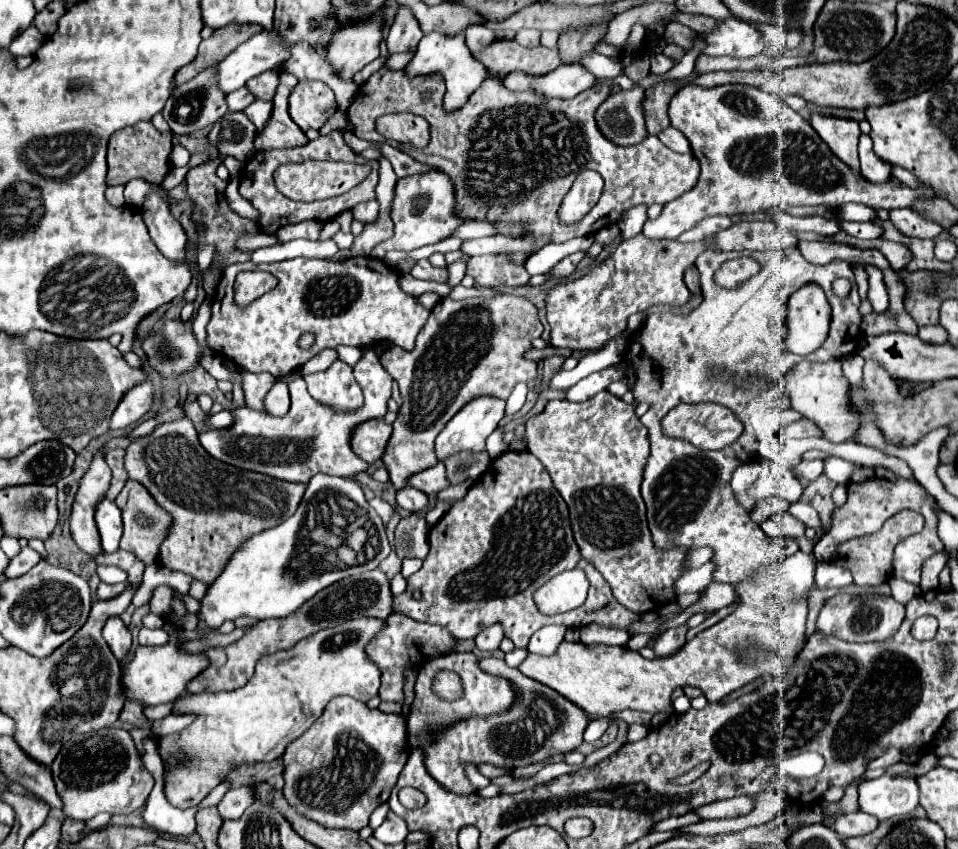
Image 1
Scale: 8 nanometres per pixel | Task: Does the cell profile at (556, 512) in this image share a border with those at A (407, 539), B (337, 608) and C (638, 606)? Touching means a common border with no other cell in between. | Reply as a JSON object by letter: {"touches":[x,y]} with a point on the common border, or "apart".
{"A":{"touches":[428,545]},"B":{"touches":[392,603]},"C":{"touches":[574,538]}}

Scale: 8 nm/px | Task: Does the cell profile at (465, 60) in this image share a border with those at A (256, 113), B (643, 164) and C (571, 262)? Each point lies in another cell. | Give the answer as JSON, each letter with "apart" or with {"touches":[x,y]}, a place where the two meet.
{"A":"apart","B":{"touches":[445,83]},"C":"apart"}

